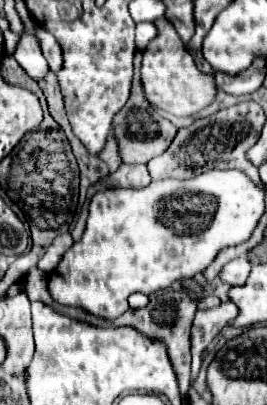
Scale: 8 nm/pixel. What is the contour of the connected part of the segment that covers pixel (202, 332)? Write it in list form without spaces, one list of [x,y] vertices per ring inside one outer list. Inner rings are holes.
[[[230,301],[222,302],[218,307],[204,309],[204,311],[196,313],[196,317],[192,321],[192,333],[190,333],[192,357],[194,357],[192,379],[196,379],[196,375],[198,375],[202,351],[214,341],[214,337],[220,333],[220,329],[224,325],[228,325],[228,321],[232,321],[234,315],[236,315],[236,305],[232,305]]]

